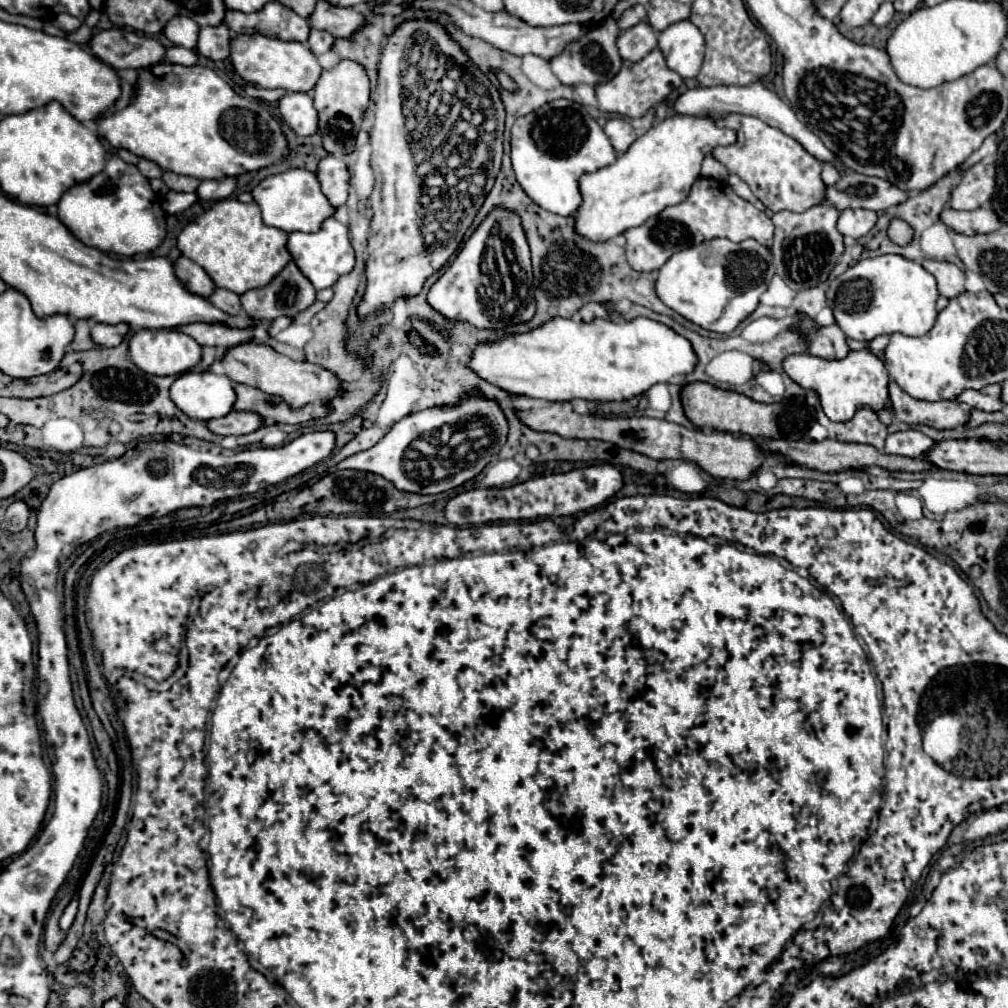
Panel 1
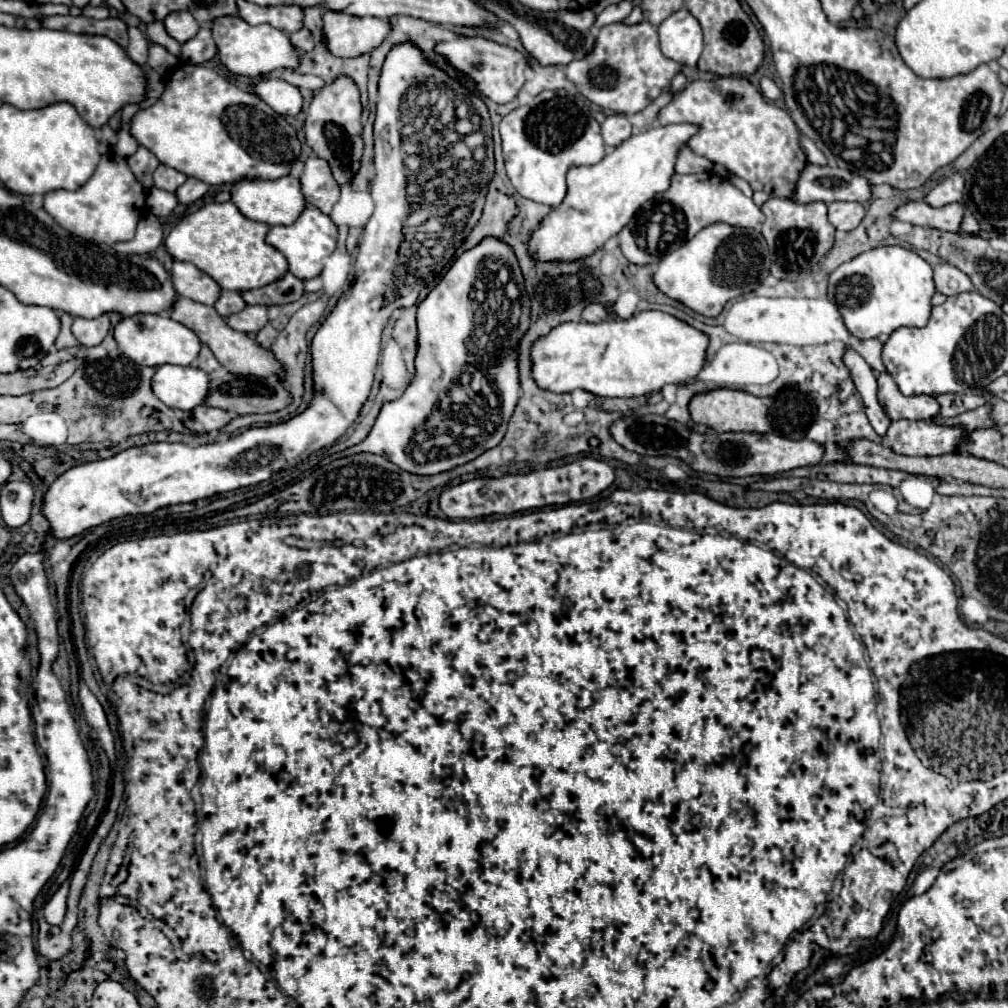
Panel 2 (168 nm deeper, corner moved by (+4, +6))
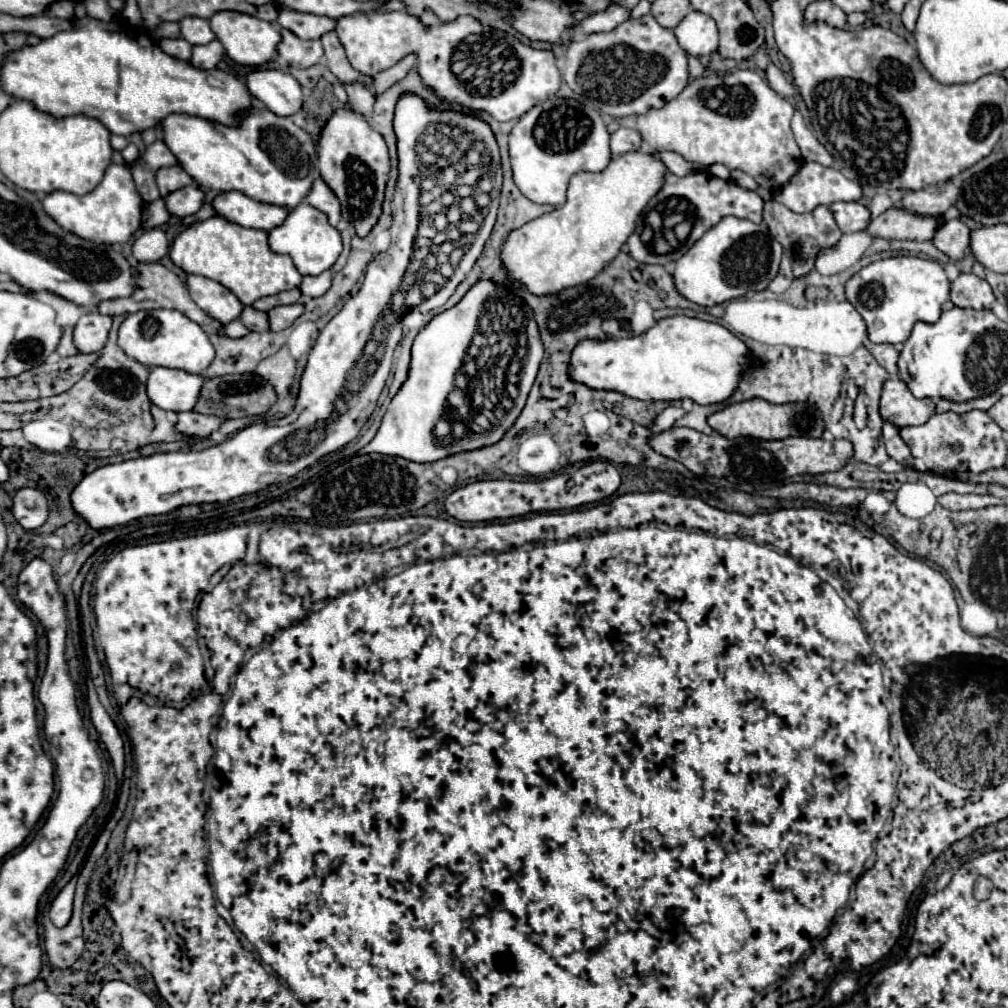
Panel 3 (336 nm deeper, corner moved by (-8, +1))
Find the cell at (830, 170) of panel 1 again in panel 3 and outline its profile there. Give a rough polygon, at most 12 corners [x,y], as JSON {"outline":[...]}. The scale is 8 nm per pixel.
{"outline":[[799,112],[793,134],[807,162],[831,166],[833,158]]}

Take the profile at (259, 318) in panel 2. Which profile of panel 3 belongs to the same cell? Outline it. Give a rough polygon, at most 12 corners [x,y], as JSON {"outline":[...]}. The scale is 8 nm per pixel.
{"outline":[[303,304],[269,310],[273,332],[289,328],[301,314]]}

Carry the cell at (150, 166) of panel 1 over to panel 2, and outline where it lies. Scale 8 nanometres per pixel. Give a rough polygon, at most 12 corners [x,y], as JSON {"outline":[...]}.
{"outline":[[139,147],[127,157],[129,169],[145,189],[159,161],[149,149]]}

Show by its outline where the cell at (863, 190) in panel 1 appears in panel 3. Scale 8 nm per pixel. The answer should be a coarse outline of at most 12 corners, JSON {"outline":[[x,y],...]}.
{"outline":[[805,162],[773,200],[793,212],[857,202],[861,186]]}

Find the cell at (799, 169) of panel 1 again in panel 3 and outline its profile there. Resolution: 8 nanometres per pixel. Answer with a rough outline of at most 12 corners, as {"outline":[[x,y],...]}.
{"outline":[[751,70],[637,116],[651,150],[775,194],[805,162],[795,108]]}

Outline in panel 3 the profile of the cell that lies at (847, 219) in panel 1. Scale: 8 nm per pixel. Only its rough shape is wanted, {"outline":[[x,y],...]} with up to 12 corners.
{"outline":[[861,202],[829,206],[837,226],[847,232],[865,230],[871,212]]}

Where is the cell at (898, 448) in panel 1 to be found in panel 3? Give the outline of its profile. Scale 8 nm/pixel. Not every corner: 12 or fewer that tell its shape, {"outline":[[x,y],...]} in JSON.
{"outline":[[983,410],[901,428],[929,472],[1005,466],[1003,430]]}

